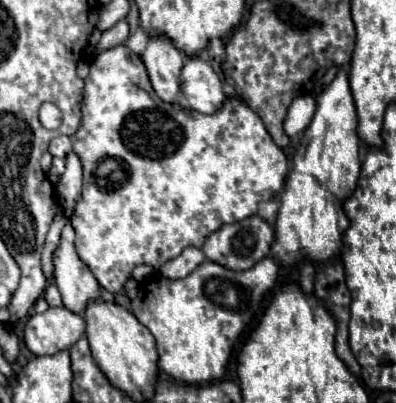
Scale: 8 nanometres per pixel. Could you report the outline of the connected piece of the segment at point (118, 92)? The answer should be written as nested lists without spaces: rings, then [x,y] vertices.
[[[117,45],[105,51],[99,51],[95,59],[89,65],[89,75],[85,77],[85,87],[83,87],[83,97],[81,97],[81,127],[77,133],[71,135],[73,143],[73,153],[81,159],[83,165],[83,193],[81,201],[75,205],[75,211],[71,215],[71,225],[77,233],[75,247],[79,257],[87,263],[99,285],[103,285],[111,293],[119,293],[123,283],[131,277],[131,269],[137,265],[151,265],[159,269],[167,261],[175,259],[185,247],[201,247],[205,239],[221,229],[223,225],[241,221],[245,217],[257,215],[257,207],[261,201],[267,201],[275,197],[283,185],[283,179],[287,175],[287,159],[283,151],[273,143],[271,135],[263,127],[263,121],[259,119],[257,113],[253,113],[243,101],[239,99],[227,99],[223,109],[219,109],[213,115],[201,115],[195,111],[189,111],[181,105],[165,105],[157,93],[151,87],[151,81],[147,77],[147,69],[137,53],[133,53],[127,45]]]

